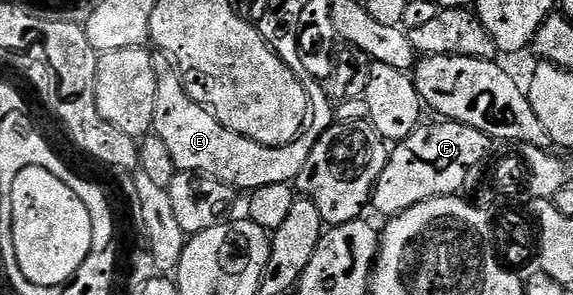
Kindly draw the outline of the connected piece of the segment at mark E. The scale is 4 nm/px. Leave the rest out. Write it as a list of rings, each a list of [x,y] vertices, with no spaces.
[[[182,93],[171,101],[166,112],[163,110],[155,116],[153,130],[156,133],[158,131],[171,161],[178,166],[179,172],[215,175],[226,183],[235,183],[238,187],[250,187],[249,189],[281,183],[293,184],[309,160],[316,140],[313,134],[310,136],[310,133],[306,133],[294,143],[283,147],[260,145],[228,129],[202,104],[194,102],[193,98]]]

